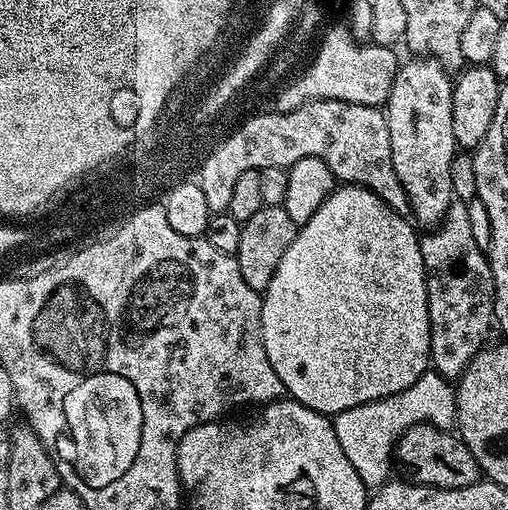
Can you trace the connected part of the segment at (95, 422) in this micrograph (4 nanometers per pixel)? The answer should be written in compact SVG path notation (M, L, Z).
M61 374L59 380L63 384L73 384L66 388L61 397L63 422L71 422L71 449L79 452L79 482L91 492L93 486L107 484L115 476L125 476L129 472L129 464L133 462L139 450L139 436L145 434L139 422L139 402L133 386L117 376L101 376L87 380L73 380L73 376Z

